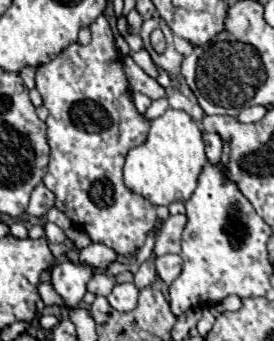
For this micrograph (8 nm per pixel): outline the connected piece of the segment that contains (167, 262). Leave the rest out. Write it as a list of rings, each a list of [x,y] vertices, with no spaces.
[[[165,254],[165,256],[161,256],[161,258],[155,258],[155,266],[157,266],[159,278],[161,278],[165,284],[171,284],[171,282],[179,276],[179,272],[181,272],[181,268],[183,268],[183,260],[181,260],[181,256],[177,256],[177,254]]]

